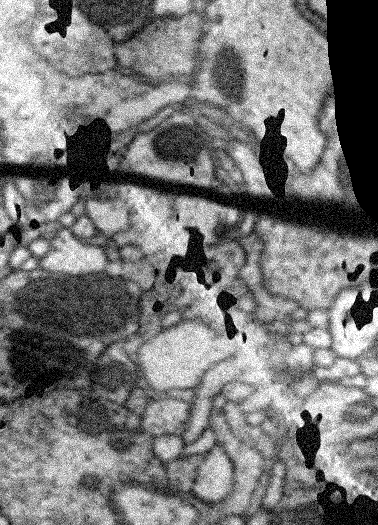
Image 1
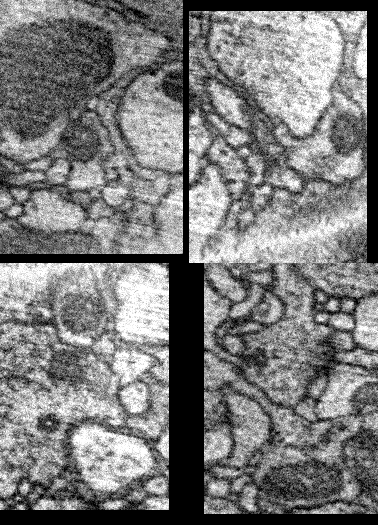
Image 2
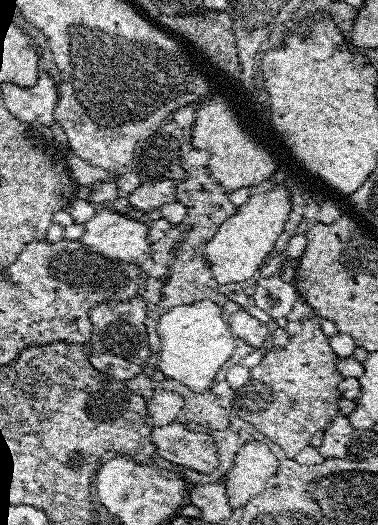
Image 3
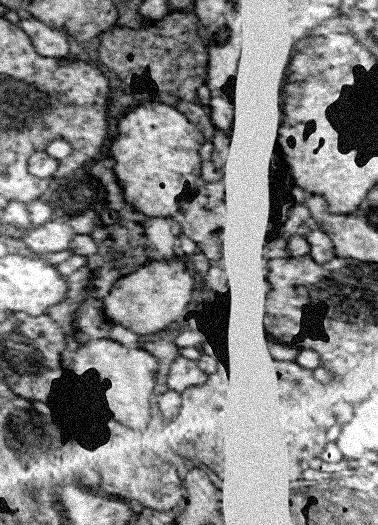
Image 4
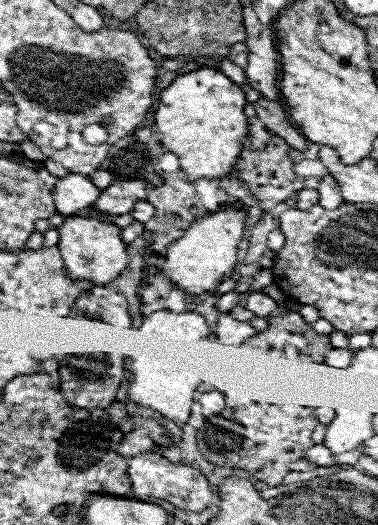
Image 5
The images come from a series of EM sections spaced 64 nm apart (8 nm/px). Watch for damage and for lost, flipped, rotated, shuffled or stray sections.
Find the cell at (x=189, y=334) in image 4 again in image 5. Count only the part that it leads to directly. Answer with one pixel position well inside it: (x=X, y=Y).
(x=227, y=303)

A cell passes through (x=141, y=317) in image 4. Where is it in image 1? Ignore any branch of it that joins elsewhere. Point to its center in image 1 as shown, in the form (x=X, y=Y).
(x=210, y=215)

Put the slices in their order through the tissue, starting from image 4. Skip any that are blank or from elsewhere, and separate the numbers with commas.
4, 5, 3, 2, 1

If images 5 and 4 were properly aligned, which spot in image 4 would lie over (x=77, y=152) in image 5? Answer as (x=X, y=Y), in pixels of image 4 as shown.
(x=18, y=186)

